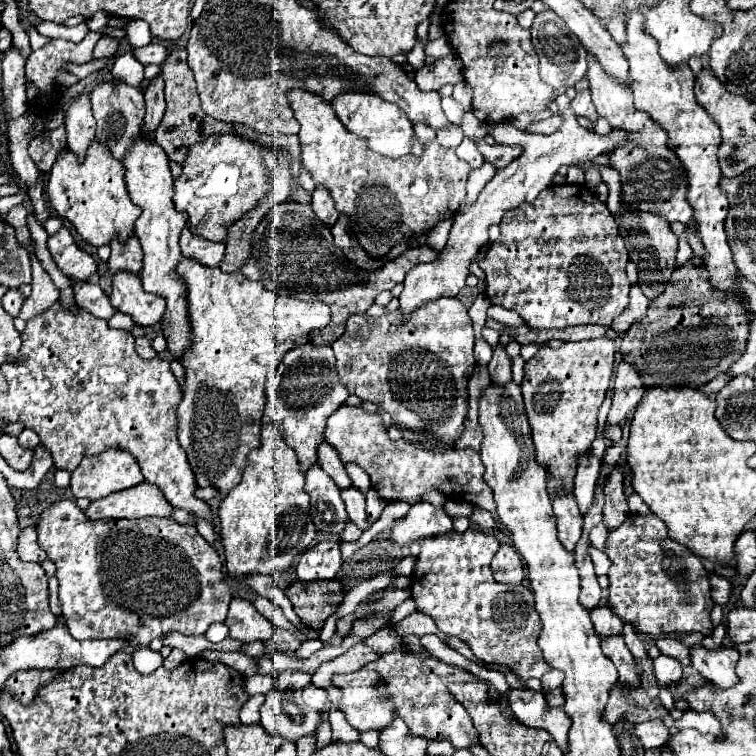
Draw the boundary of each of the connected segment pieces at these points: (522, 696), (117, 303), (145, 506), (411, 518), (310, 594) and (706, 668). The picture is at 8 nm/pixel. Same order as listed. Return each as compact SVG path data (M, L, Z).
M511 690L507 700L521 724L549 732L557 746L567 752L567 732L571 718L563 712L563 708L549 708L545 696L535 690Z
M119 272L113 276L113 294L111 304L133 318L141 328L155 326L161 322L165 312L165 300L161 296L147 294L141 286L139 276L131 272Z
M145 482L123 492L113 492L107 498L93 500L85 510L85 516L91 522L105 518L131 520L147 516L171 516L171 504L155 484Z
M419 502L411 506L409 514L403 520L399 520L397 526L393 526L387 540L403 546L427 536L439 536L449 530L453 530L453 522L443 508L435 508L433 504Z
M323 580L323 582L311 582L311 584L295 582L291 588L285 590L285 594L293 602L293 608L295 608L297 616L301 618L301 622L311 630L321 630L325 620L339 608L339 604L343 600L343 584L337 580Z
M693 646L691 660L691 666L719 688L731 688L735 682L739 682L735 674L739 652L735 648L705 650L703 646Z

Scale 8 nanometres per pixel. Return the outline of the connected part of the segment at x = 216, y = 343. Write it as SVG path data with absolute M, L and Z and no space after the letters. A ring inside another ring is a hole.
M183 258L179 274L187 284L189 320L193 346L185 354L185 394L177 408L179 418L179 444L187 450L187 460L195 474L199 488L217 488L221 496L227 496L247 466L247 454L261 444L261 418L265 408L265 380L273 376L283 356L309 342L313 330L329 324L331 312L323 302L303 302L297 298L285 298L263 288L263 284L247 280L241 272L225 274L219 268L203 266L195 260Z

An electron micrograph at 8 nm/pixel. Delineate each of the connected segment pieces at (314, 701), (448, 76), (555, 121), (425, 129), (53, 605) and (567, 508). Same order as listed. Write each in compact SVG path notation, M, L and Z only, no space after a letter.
M309 684L309 686L303 688L303 700L305 700L307 706L321 710L325 706L325 702L327 702L327 692L323 688L317 688L317 686Z
M447 56L435 60L431 66L423 66L415 72L415 82L423 92L437 92L445 84L457 84L463 80L463 64L459 56Z
M551 116L547 120L541 120L541 122L531 124L529 128L525 128L525 132L531 132L531 134L551 134L557 128L559 128L559 116Z
M415 124L413 128L415 128L415 136L417 136L417 140L421 142L423 148L435 138L435 130L429 128L429 126L425 126L425 124Z
M54 576L48 580L48 588L49 588L49 604L51 612L59 616L62 613L61 606L59 604L59 597L58 597L58 580Z
M567 494L567 496L555 496L553 504L553 512L557 516L557 530L559 530L559 542L573 552L575 544L581 538L581 528L583 528L583 518L581 512L577 508L575 496Z

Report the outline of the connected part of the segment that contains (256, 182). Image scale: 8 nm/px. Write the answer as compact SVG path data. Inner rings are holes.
M235 132L209 136L189 148L181 174L173 182L173 204L179 212L187 212L191 232L211 242L227 242L227 228L269 194L275 162L275 150L243 140Z

